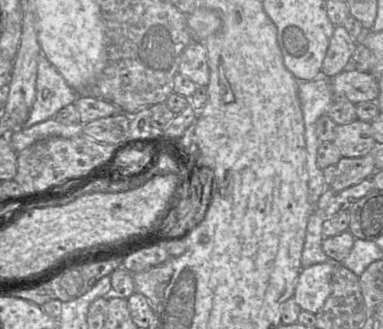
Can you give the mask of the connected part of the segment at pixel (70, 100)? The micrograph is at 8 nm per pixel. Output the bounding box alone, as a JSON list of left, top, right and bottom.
[23,53,78,128]

